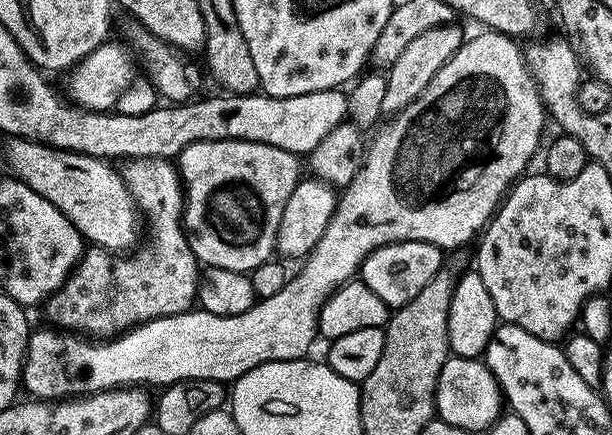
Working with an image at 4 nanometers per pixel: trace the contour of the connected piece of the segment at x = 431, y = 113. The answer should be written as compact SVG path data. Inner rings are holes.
M485 29L482 32L482 35L477 35L474 39L466 38L462 42L461 47L451 57L451 61L447 61L443 65L443 69L439 69L439 73L435 73L435 77L431 77L431 83L427 85L427 89L423 89L423 93L419 93L419 97L415 97L415 101L411 101L411 105L407 105L407 109L403 109L398 115L394 115L388 121L380 124L379 130L376 132L378 135L374 139L372 136L365 152L365 164L359 169L359 173L353 178L353 182L340 192L337 208L331 217L331 221L327 221L327 229L323 229L323 237L319 237L315 249L309 252L300 266L298 266L302 267L298 269L297 275L295 271L295 274L287 281L287 285L283 285L283 289L279 289L279 293L275 293L275 297L267 297L260 300L254 303L251 309L247 309L247 313L239 313L238 315L216 315L200 309L190 309L178 315L149 319L146 323L139 323L135 327L130 327L128 331L122 331L120 335L109 338L86 337L84 334L74 333L68 329L34 330L29 336L29 345L25 349L25 361L23 364L24 390L26 387L33 394L30 396L36 397L38 400L56 401L70 397L91 395L95 391L109 391L113 387L148 385L150 388L157 387L156 389L161 389L168 384L178 383L184 379L213 379L217 383L228 384L234 379L243 377L243 373L247 373L264 363L306 358L310 354L309 346L312 345L313 338L318 338L319 335L317 322L321 316L321 306L326 303L334 292L339 290L345 283L350 282L360 272L363 261L377 247L382 247L387 243L402 243L403 241L423 241L442 249L448 249L448 247L453 247L449 249L461 249L464 243L471 242L470 244L472 244L484 232L489 220L493 218L497 208L501 206L509 188L518 179L522 178L523 172L526 170L524 167L532 161L533 154L537 151L537 146L539 146L539 151L542 146L541 134L545 131L545 119L547 123L545 103L541 100L541 94L537 91L537 83L533 80L529 66L525 63L522 48L520 46L517 48L518 40L508 35L502 35L500 31L492 29Z

